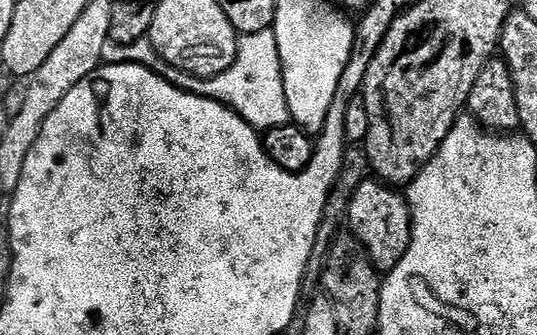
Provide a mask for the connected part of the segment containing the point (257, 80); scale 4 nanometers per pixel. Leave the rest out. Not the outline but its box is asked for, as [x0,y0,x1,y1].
[102,29,290,132]

